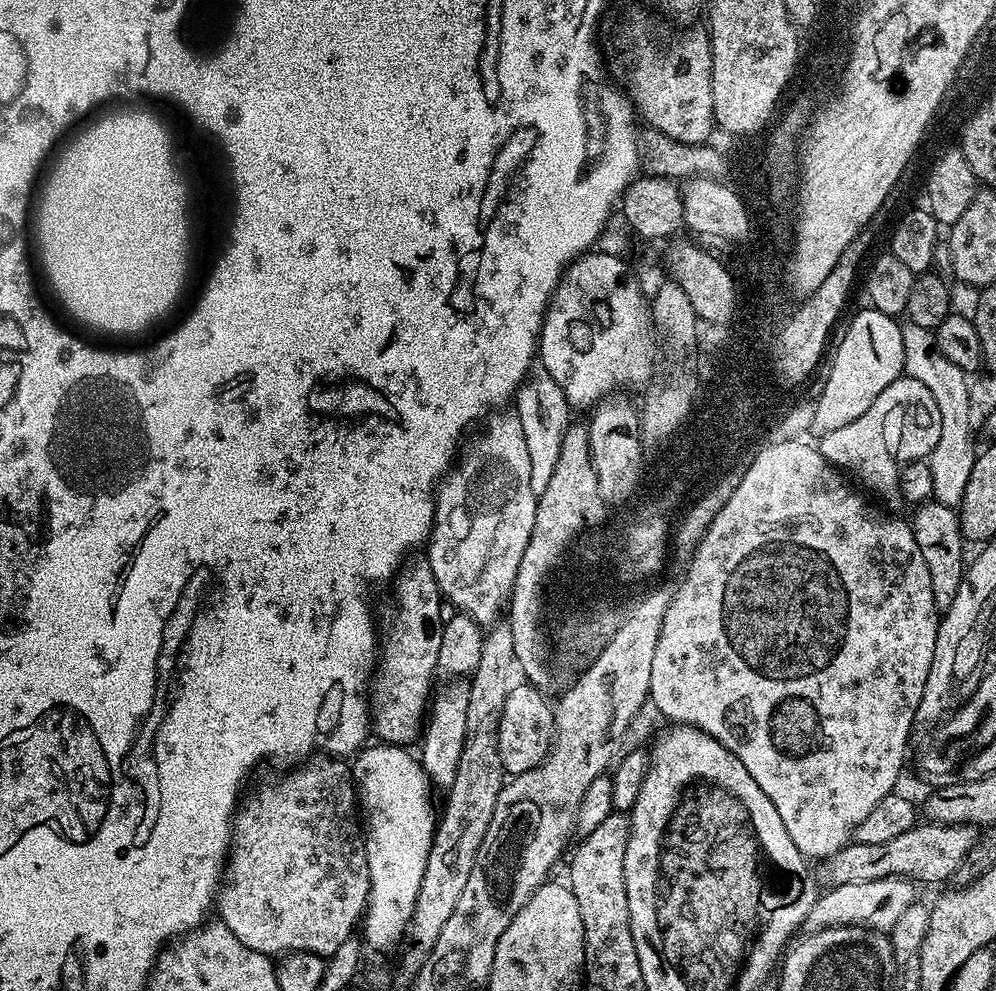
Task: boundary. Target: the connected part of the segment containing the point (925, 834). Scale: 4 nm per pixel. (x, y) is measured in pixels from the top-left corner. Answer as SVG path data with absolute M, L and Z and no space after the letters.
M920 822L905 833L898 834L896 838L878 845L849 842L838 854L823 861L825 885L874 882L887 876L911 878L921 885L940 884L943 880L948 882L951 881L954 870L960 868L970 846L974 846L977 835L977 829L966 824Z

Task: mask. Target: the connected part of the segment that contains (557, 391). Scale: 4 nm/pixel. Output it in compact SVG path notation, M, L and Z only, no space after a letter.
M536 370L525 379L516 393L514 411L522 422L522 434L526 434L526 451L530 454L530 486L539 494L546 490L550 474L554 474L558 450L562 450L562 438L570 423L566 394L562 394L562 386L558 386L548 372Z

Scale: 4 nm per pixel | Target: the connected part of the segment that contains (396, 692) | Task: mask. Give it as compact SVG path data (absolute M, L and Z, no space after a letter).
M424 558L413 564L405 563L394 577L395 584L396 609L392 612L392 624L382 628L374 683L370 688L370 728L377 741L408 746L411 740L421 739L426 724L426 709L430 704L428 691L432 688L432 672L437 671L438 646L442 646L444 622L439 617L442 597Z

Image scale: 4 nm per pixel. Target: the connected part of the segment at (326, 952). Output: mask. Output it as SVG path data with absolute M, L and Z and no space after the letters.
M316 754L311 758L305 759L299 766L293 767L293 770L289 776L284 776L281 780L276 780L273 784L264 784L261 788L256 788L248 797L245 795L243 799L239 801L236 815L232 817L230 823L232 826L232 843L230 845L230 859L227 861L224 869L223 877L220 881L220 887L216 894L214 901L215 911L220 911L218 916L219 923L224 924L230 930L230 934L234 934L234 938L238 938L238 942L242 942L242 946L250 946L250 950L258 950L263 956L269 958L279 958L290 952L313 952L322 957L330 957L334 954L334 950L338 950L338 946L342 946L342 942L353 939L354 932L352 930L357 929L358 923L361 921L362 915L368 906L368 891L370 890L370 870L368 869L368 863L366 862L366 850L364 849L364 834L362 831L362 820L358 815L358 797L356 795L356 785L352 783L352 769L343 759L333 758L327 754Z

